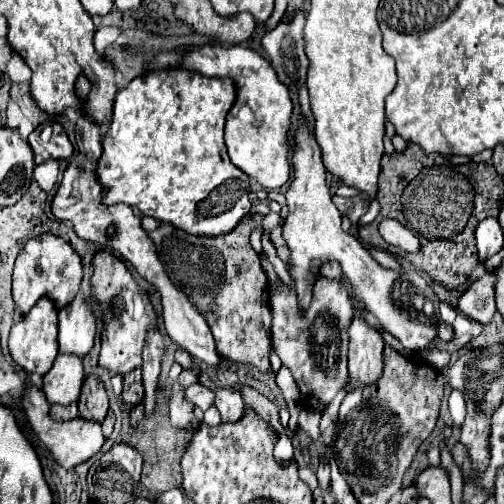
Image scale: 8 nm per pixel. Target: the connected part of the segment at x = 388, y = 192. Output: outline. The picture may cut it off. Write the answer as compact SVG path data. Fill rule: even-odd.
M408 145L404 153L394 153L394 155L384 155L382 157L382 177L380 177L380 191L376 195L380 203L380 215L374 219L370 225L360 227L360 239L362 239L362 229L364 231L364 241L366 245L376 245L378 249L382 247L382 237L378 233L378 225L382 219L398 219L398 211L402 215L402 203L400 195L404 187L410 183L410 179L416 179L420 173L420 167L424 167L424 157L432 159L432 155L424 155L422 149L416 145ZM372 233L376 235L372 243Z

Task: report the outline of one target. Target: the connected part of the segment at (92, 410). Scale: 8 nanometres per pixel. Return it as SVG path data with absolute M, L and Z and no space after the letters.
M94 375L86 377L78 399L78 407L80 407L80 417L86 417L90 421L100 421L100 423L104 421L108 411L108 395L98 377Z

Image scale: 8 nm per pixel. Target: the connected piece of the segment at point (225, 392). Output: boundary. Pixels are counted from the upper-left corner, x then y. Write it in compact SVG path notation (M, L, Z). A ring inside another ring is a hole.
M206 373L200 375L200 383L206 385L206 387L210 387L210 389L216 393L214 405L218 407L218 411L220 411L220 415L222 415L222 421L226 421L226 423L228 423L228 421L238 421L238 419L244 415L246 405L244 405L242 397L240 397L238 393L234 393L234 391L230 391L230 389L216 387Z

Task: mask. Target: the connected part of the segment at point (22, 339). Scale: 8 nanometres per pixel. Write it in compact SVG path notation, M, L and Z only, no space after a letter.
M42 297L18 323L14 323L8 339L10 355L12 359L24 367L28 373L40 373L46 375L58 355L58 319L56 319L58 309L52 305L48 297Z

